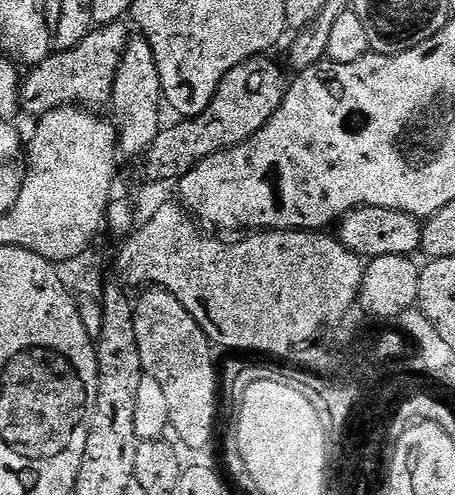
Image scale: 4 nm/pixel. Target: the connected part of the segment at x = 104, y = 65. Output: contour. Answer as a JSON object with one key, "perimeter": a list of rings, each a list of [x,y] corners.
{"perimeter":[[[125,21],[98,26],[70,51],[57,51],[32,68],[21,84],[20,110],[32,117],[40,117],[60,107],[108,108],[113,97],[115,77],[131,38],[128,26],[130,24]]]}

